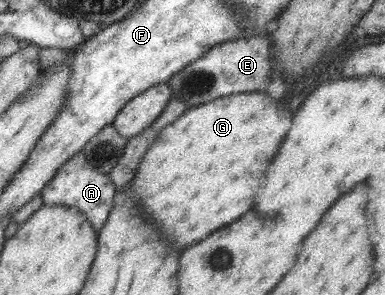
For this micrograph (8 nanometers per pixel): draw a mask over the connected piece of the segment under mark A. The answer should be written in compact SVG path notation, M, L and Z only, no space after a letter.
M80 150L74 156L70 156L64 164L61 164L60 168L57 168L56 174L52 176L49 184L46 184L39 194L44 206L73 207L88 220L97 232L102 228L104 220L108 218L108 212L112 208L112 200L114 200L116 192L114 184L109 179L107 174L88 166L84 152Z

